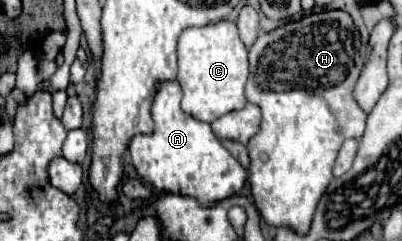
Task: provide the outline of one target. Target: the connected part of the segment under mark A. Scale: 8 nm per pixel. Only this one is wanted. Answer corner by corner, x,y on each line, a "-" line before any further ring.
164,82
152,104
154,132
138,134
130,142
132,164
142,180
152,184
156,190
172,192
180,196
190,196
202,206
214,206
220,200
226,200
238,194
248,178
248,172
240,162
220,144
214,136
210,124
204,124
180,108
182,90
178,82

